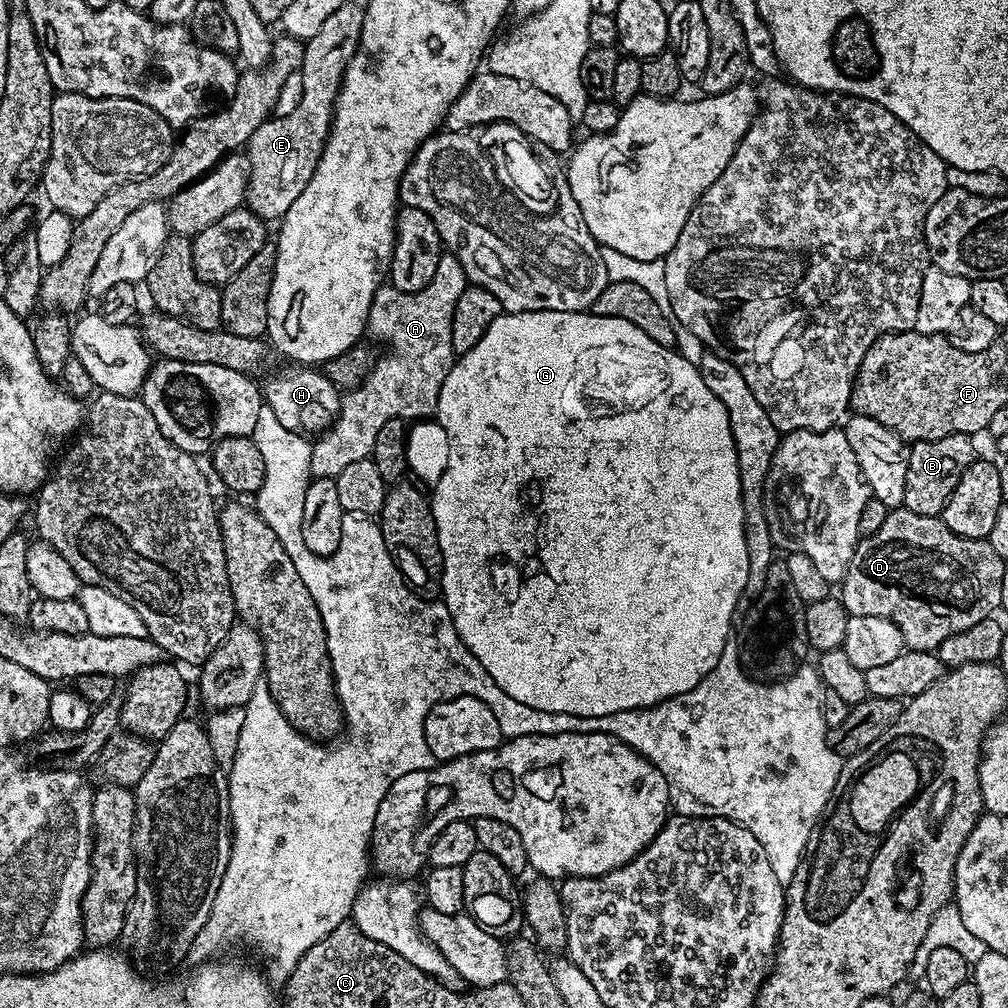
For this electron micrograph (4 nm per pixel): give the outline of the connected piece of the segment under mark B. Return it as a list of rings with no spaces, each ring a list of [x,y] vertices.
[[[954,434],[937,440],[917,440],[908,449],[908,469],[906,470],[906,494],[903,507],[914,510],[914,514],[940,516],[946,502],[958,486],[958,478],[977,459],[978,452],[972,445],[972,436]]]

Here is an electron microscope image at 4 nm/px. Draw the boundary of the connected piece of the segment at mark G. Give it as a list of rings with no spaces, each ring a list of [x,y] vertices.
[[[588,310],[583,312],[509,312],[494,318],[486,334],[482,334],[478,346],[463,353],[453,363],[450,374],[446,374],[446,382],[442,382],[435,419],[445,428],[451,440],[446,470],[430,492],[440,553],[444,559],[444,573],[440,576],[442,602],[450,610],[450,618],[458,630],[461,642],[467,646],[470,654],[504,656],[500,658],[500,676],[506,676],[506,688],[508,692],[516,696],[516,700],[524,700],[524,704],[536,704],[536,708],[560,708],[560,712],[564,712],[564,660],[568,660],[568,664],[576,660],[576,668],[580,668],[580,704],[588,704],[588,696],[596,696],[596,692],[600,692],[600,712],[616,712],[616,708],[632,708],[632,704],[652,704],[652,700],[660,700],[660,696],[668,696],[668,692],[684,692],[684,688],[692,688],[692,684],[696,684],[700,676],[704,676],[704,673],[710,674],[710,670],[718,666],[718,658],[722,658],[724,647],[730,643],[731,636],[728,635],[732,632],[732,619],[736,616],[740,596],[745,595],[744,587],[750,574],[750,554],[746,550],[742,478],[738,472],[738,450],[734,446],[730,418],[726,414],[726,406],[722,406],[714,390],[710,390],[710,386],[702,382],[697,365],[691,364],[685,356],[680,355],[679,351],[658,346],[658,342],[642,334],[638,326],[617,316],[614,318],[593,316]]]

